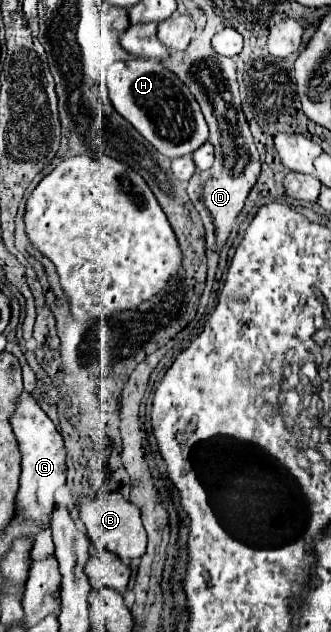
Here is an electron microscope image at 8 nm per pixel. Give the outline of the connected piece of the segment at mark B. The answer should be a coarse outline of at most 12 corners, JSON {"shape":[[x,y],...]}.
{"shape":[[119,492],[79,498],[77,518],[97,548],[145,554],[141,512]]}

